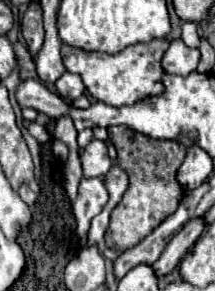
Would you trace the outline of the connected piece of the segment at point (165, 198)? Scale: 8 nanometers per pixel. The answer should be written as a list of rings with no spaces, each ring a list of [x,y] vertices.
[[[110,126],[108,134],[118,150],[120,166],[130,176],[130,186],[120,204],[112,210],[110,226],[106,230],[106,246],[124,252],[138,244],[138,240],[144,240],[166,216],[174,214],[174,208],[178,208],[184,190],[176,180],[176,170],[186,156],[186,148],[176,140],[154,140],[126,126]]]

